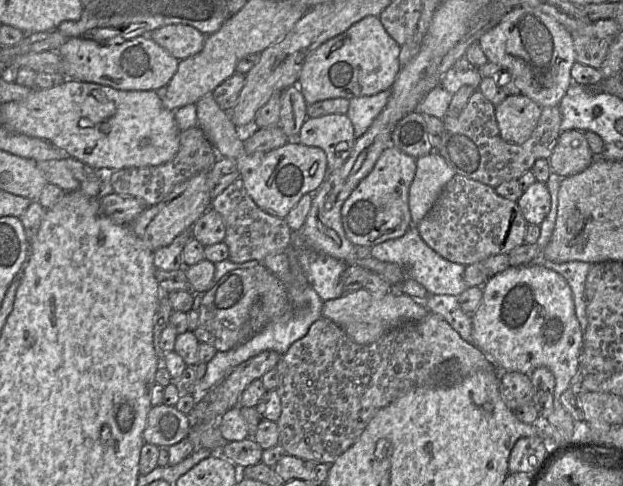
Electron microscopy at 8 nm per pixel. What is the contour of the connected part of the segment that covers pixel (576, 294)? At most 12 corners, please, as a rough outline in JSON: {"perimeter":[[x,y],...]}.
{"perimeter":[[540,252],[529,265],[544,266],[565,278],[572,290],[584,335],[588,325],[585,283],[594,264],[554,263]]}

